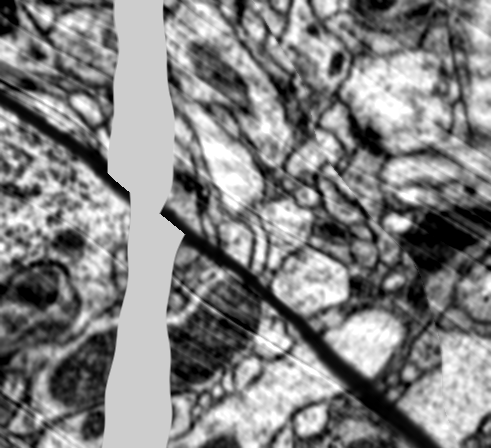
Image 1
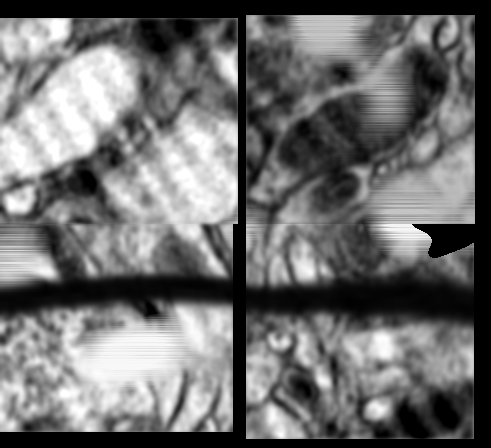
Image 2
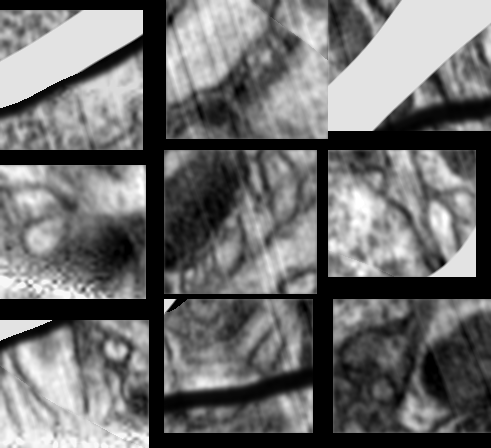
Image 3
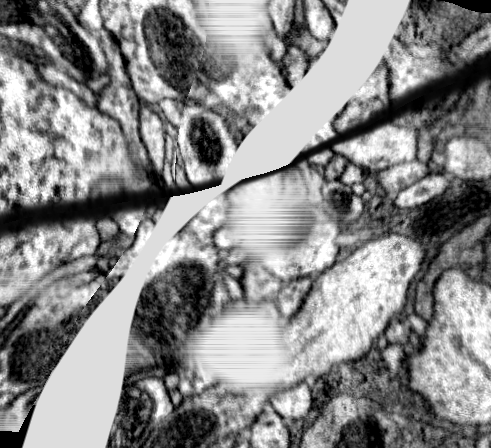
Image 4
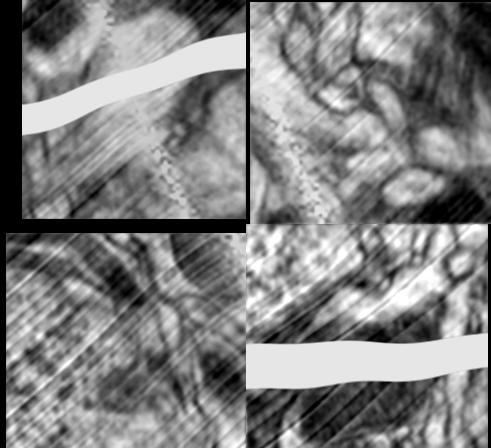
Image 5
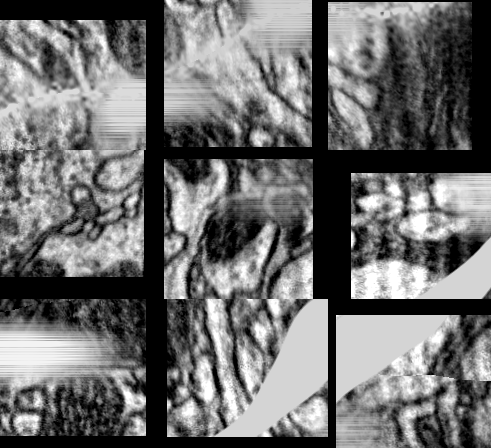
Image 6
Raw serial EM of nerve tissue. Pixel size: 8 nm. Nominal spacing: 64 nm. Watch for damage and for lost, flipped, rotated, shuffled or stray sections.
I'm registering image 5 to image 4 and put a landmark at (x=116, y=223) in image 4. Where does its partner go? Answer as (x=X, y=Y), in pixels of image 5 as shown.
(x=381, y=237)

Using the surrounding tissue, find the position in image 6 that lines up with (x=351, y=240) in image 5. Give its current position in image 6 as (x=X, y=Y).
(x=64, y=197)

